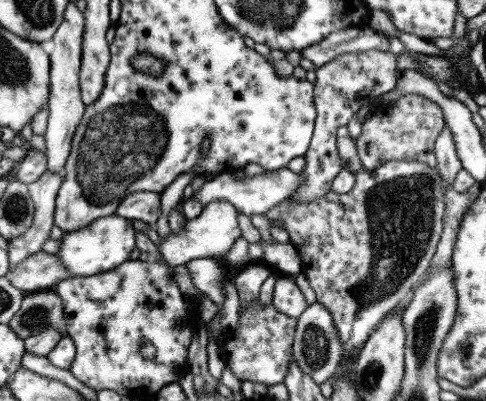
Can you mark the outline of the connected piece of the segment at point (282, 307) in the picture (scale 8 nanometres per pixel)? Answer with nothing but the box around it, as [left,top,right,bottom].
[271,275,307,322]

